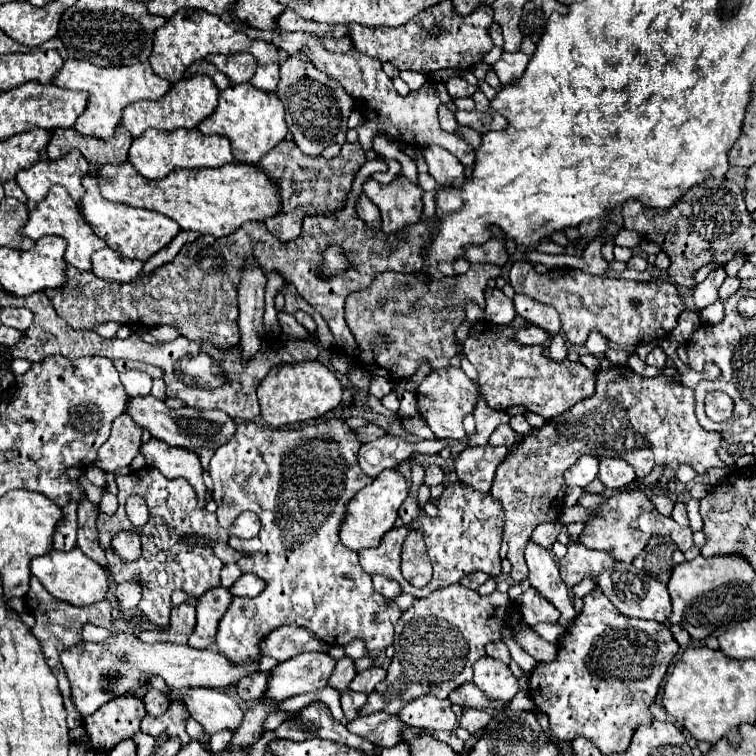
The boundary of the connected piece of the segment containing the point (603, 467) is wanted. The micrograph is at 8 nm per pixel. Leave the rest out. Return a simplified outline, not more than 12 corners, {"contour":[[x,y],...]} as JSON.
{"contour":[[600,459],[606,489],[626,489],[634,469],[624,459]]}

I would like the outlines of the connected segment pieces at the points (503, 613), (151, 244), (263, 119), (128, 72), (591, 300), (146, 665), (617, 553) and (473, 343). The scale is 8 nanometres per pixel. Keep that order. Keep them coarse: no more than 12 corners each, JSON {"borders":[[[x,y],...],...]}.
{"borders":[[[436,589],[396,623],[386,679],[358,715],[446,699],[504,623],[540,663],[558,647],[514,601]],[[84,177],[80,211],[124,257],[148,261],[180,227],[166,215],[106,201]],[[230,85],[198,129],[258,163],[286,137],[276,95]],[[66,59],[52,85],[88,93],[80,135],[108,139],[122,109],[170,83],[150,63]],[[512,265],[516,293],[554,307],[566,339],[594,329],[646,345],[686,309],[674,283],[538,275]],[[114,633],[60,653],[82,717],[160,675],[174,691],[260,671],[212,649]],[[640,491],[582,493],[600,507],[580,543],[632,563],[650,537],[688,551],[692,529],[664,517]],[[480,321],[464,341],[488,407],[558,417],[594,393],[582,363]]]}

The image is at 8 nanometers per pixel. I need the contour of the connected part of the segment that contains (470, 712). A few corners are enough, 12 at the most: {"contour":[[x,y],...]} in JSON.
{"contour":[[464,709],[458,725],[470,733],[482,731],[492,715]]}

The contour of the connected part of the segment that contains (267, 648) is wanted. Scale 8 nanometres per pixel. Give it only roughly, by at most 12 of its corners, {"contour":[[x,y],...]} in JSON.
{"contour":[[280,627],[260,643],[262,655],[286,661],[330,647],[302,627]]}

